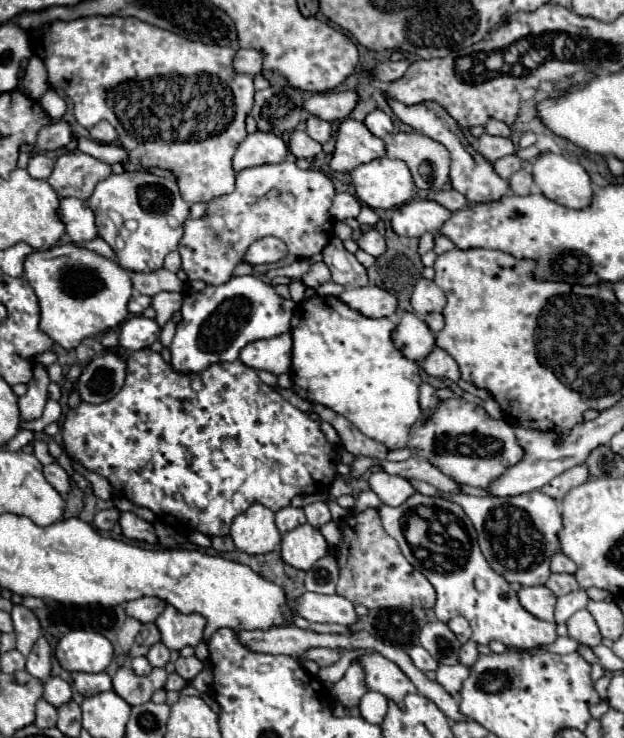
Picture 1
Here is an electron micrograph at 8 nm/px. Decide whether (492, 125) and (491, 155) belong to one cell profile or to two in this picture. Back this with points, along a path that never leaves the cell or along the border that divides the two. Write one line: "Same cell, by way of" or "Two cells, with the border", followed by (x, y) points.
Two cells, with the border (485, 133), (493, 136), (502, 136), (503, 138), (513, 138)

